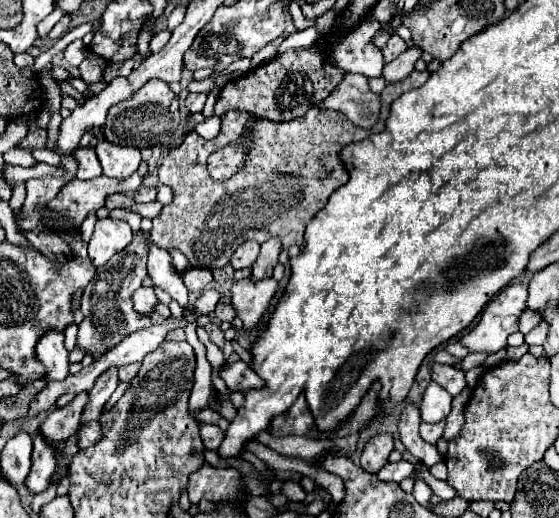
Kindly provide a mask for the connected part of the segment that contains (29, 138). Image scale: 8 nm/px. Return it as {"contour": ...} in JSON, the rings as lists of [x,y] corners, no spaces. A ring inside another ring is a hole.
{"contour":[[[31,120],[29,132],[19,142],[19,146],[25,150],[33,150],[33,148],[45,148],[45,142],[47,142],[47,128],[39,128],[39,124],[35,120]]]}

